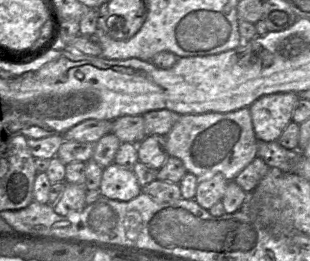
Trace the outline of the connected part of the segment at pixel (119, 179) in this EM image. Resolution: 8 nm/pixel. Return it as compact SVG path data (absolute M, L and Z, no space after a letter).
M114 162L103 169L99 187L101 195L119 201L129 201L138 196L141 185L132 170L128 170Z

